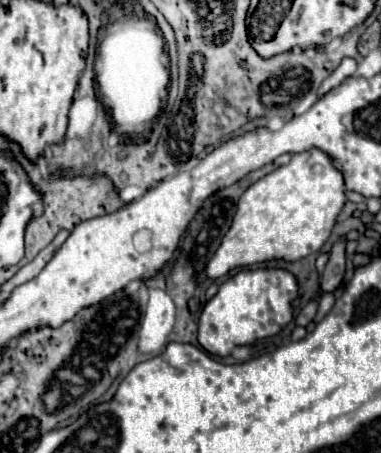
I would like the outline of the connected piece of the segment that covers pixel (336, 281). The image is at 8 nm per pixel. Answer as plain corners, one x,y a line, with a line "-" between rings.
345,237
337,241
331,249
329,263
323,271
323,281
321,281
323,293
333,293
341,285
343,273
345,273

